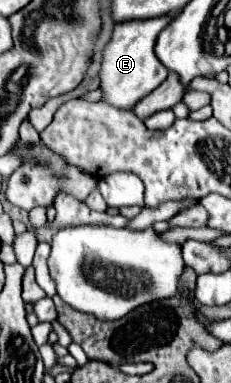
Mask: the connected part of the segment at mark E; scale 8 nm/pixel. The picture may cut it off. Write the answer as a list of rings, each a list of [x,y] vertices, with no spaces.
[[[152,17],[152,21],[126,21],[114,27],[114,35],[104,49],[104,61],[100,71],[104,101],[118,109],[132,109],[142,97],[152,93],[166,77],[168,69],[160,65],[154,45],[160,31],[168,25],[168,17]]]

